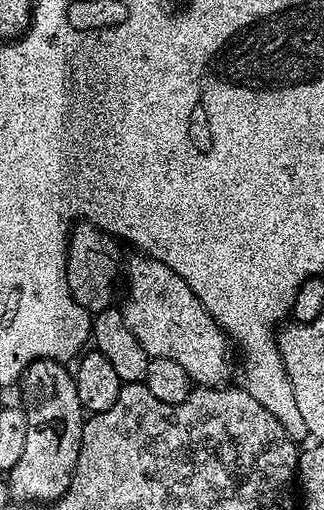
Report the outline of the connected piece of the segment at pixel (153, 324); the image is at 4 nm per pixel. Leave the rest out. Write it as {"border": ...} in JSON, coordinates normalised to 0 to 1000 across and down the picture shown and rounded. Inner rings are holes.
{"border":[[[417,498],[386,518],[392,590],[373,596],[386,631],[410,647],[410,663],[435,671],[457,700],[525,702],[552,712],[571,733],[614,757],[688,757],[713,737],[719,675],[688,643],[633,608],[627,594],[583,569],[583,553],[522,529],[509,514],[451,498]]]}

